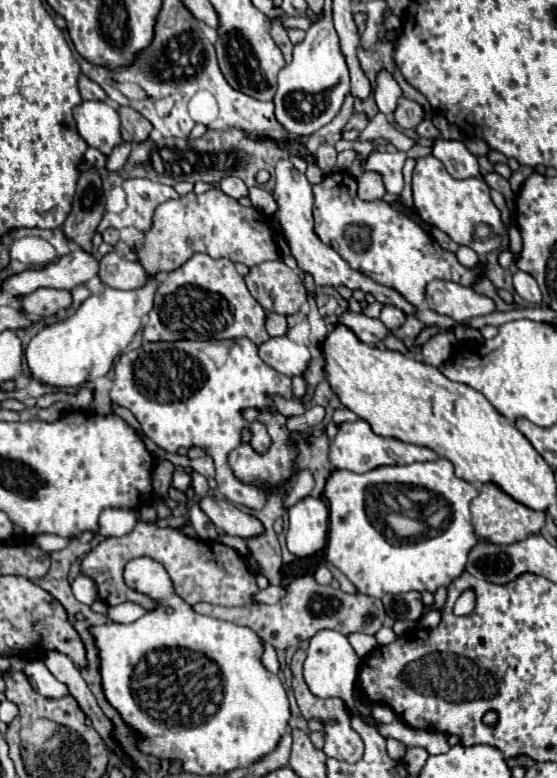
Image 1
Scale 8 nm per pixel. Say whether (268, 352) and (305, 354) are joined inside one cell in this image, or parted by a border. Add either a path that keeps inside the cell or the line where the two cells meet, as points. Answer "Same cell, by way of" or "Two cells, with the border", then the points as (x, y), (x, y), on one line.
Same cell, by way of (285, 352)

